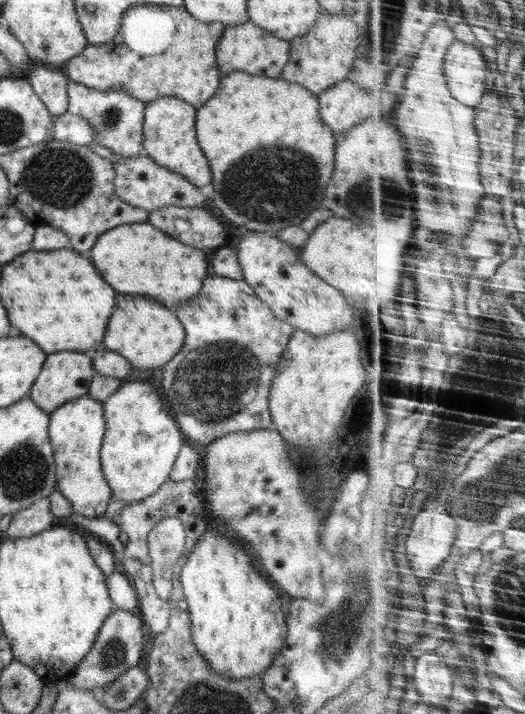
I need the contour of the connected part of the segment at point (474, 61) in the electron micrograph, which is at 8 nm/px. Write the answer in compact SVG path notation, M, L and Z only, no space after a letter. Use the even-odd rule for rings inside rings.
M457 40L448 51L445 75L453 96L463 104L478 107L486 95L488 70L493 68L479 45Z

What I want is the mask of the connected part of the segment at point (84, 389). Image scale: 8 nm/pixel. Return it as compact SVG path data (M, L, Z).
M68 350L47 354L46 362L32 385L30 398L44 412L52 413L65 402L88 395L90 383L95 373L92 359L85 352Z

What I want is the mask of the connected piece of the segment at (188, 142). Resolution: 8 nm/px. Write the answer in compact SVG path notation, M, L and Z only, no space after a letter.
M160 97L145 104L143 148L148 157L174 174L183 176L194 186L202 188L211 182L212 173L196 138L197 108L176 97Z

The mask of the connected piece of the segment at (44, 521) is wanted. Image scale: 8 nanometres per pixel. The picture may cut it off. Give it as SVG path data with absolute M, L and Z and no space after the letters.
M49 497L37 500L32 506L24 508L11 515L11 521L6 530L10 538L34 536L56 523L56 518L50 510Z

